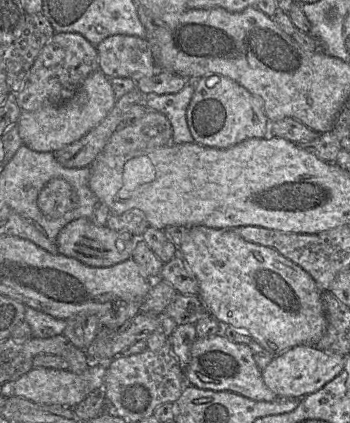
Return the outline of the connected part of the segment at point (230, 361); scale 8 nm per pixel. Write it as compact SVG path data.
M220 333L205 338L196 338L191 347L190 361L184 369L184 376L186 384L200 389L230 391L255 401L271 402L278 399L276 394L264 383L262 370L257 366L251 348L246 344L232 342Z

